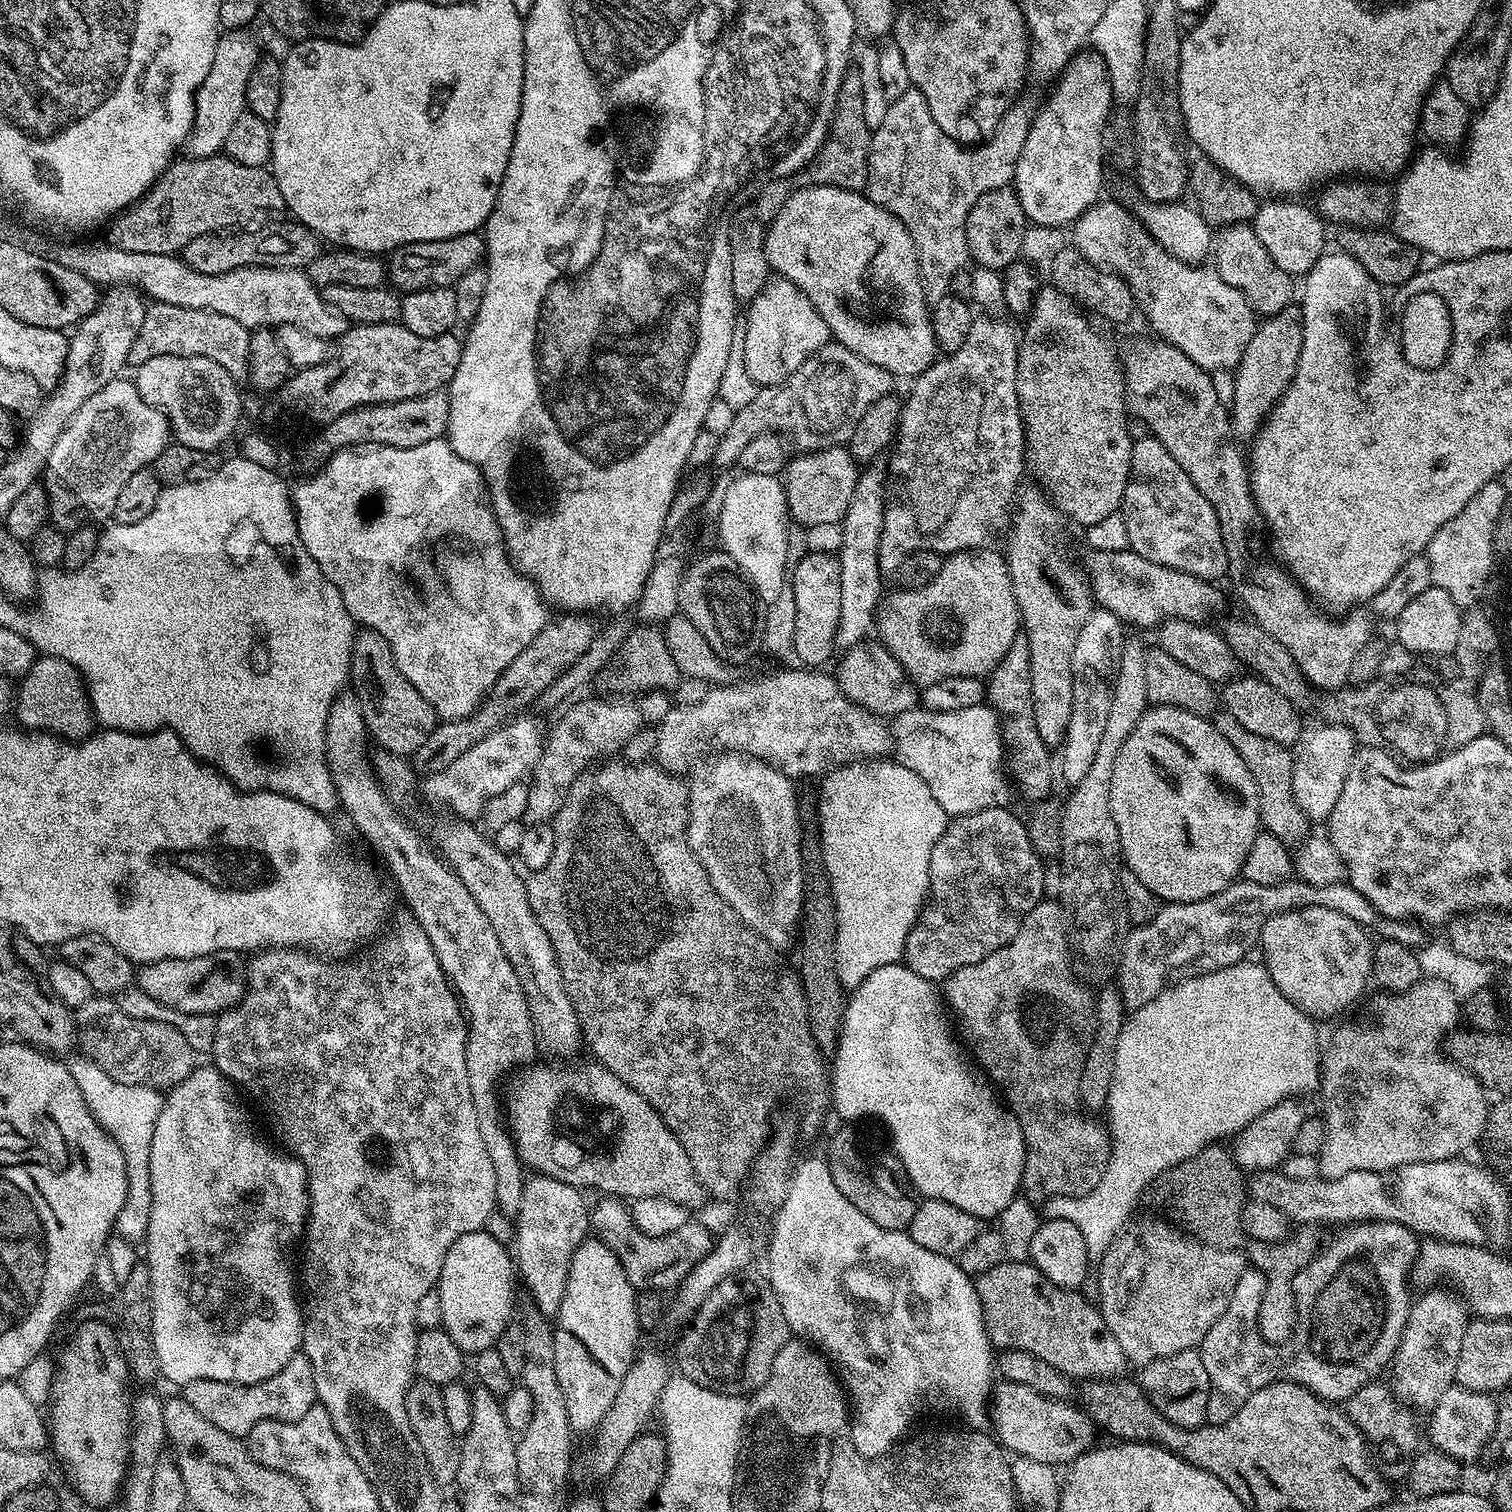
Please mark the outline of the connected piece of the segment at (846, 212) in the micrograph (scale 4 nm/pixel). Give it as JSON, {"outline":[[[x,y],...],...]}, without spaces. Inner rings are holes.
{"outline":[[[817,184],[810,188],[798,189],[794,194],[790,194],[790,198],[786,198],[782,208],[778,210],[778,214],[767,225],[764,233],[764,250],[769,269],[777,277],[794,282],[794,286],[798,286],[798,290],[802,290],[802,294],[806,294],[806,298],[810,298],[814,310],[818,310],[818,314],[822,314],[831,339],[844,348],[849,348],[854,354],[858,354],[858,358],[866,358],[866,362],[874,362],[874,366],[882,366],[882,370],[886,370],[893,378],[920,376],[938,358],[930,305],[924,298],[920,263],[918,262],[918,254],[914,250],[914,242],[910,238],[906,226],[902,226],[902,222],[898,222],[898,218],[894,218],[894,214],[890,214],[885,208],[868,199],[867,195],[851,192],[845,188],[818,186]]]}

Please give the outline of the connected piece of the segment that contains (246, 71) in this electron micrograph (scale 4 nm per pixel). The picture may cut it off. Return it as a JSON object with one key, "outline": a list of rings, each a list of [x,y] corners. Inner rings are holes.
{"outline":[[[228,30],[221,35],[220,41],[216,43],[216,49],[214,50],[214,62],[210,65],[210,74],[206,74],[202,86],[198,86],[196,91],[194,122],[186,141],[186,152],[188,148],[187,155],[189,157],[206,158],[207,156],[215,156],[223,149],[226,138],[230,138],[230,130],[234,130],[234,122],[238,122],[240,115],[246,111],[246,82],[250,80],[250,74],[254,70],[254,66],[259,64],[261,59],[262,51],[260,52],[255,38],[248,33],[248,30]]]}

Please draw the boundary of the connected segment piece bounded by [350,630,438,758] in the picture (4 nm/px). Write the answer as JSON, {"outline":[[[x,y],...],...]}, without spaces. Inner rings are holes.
{"outline":[[[360,630],[352,641],[352,666],[350,680],[356,697],[360,699],[360,709],[364,711],[364,727],[371,739],[380,743],[379,747],[395,756],[411,757],[430,738],[436,729],[436,711],[414,690],[414,686],[398,670],[394,654],[382,638],[382,634],[371,630]]]}

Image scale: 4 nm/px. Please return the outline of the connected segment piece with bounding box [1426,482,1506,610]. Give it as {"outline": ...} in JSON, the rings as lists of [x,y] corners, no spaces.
{"outline":[[[1500,482],[1482,486],[1470,502],[1434,538],[1430,538],[1426,555],[1430,568],[1433,588],[1446,590],[1450,598],[1462,610],[1476,604],[1476,592],[1480,592],[1480,584],[1484,584],[1484,572],[1494,572],[1494,563],[1488,557],[1488,536],[1492,533],[1492,520],[1496,520],[1496,508],[1505,496],[1506,488]]]}

